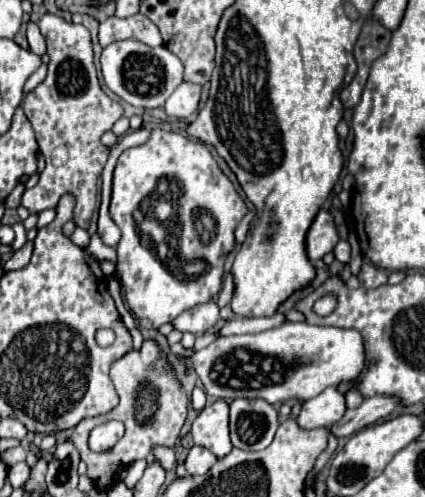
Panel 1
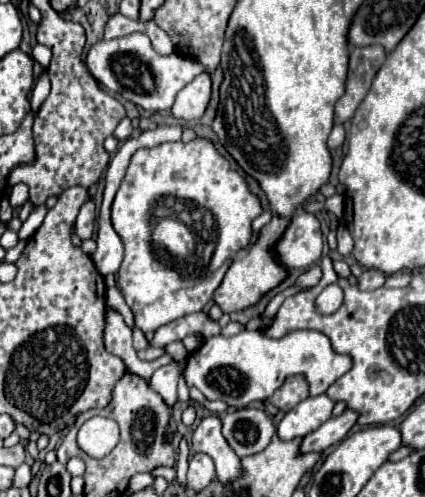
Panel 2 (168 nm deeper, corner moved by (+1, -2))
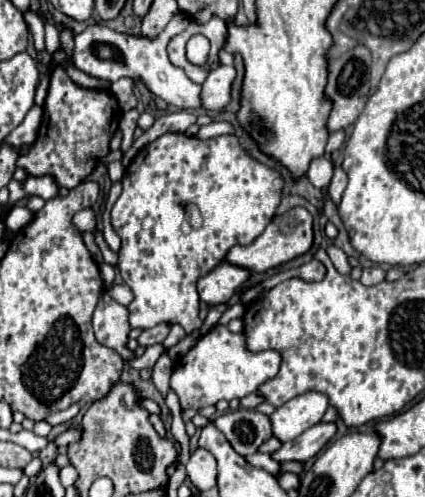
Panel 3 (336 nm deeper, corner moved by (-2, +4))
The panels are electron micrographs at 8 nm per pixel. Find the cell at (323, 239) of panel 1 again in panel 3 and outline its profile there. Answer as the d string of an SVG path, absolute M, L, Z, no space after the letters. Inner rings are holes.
M295 206L289 212L275 216L269 222L269 226L265 228L265 232L255 242L251 242L249 246L233 246L227 252L225 260L229 264L245 268L249 272L265 272L269 268L275 268L283 262L289 262L289 260L305 254L311 248L311 244L313 244L313 226L311 224L313 224L311 214L303 206Z

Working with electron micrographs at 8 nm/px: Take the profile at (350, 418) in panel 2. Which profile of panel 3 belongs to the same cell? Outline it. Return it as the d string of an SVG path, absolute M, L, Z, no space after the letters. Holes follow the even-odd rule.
M315 424L309 430L305 430L301 436L293 438L291 442L281 444L281 448L277 452L271 454L273 460L277 462L305 462L309 458L313 458L337 432L337 426L331 424Z

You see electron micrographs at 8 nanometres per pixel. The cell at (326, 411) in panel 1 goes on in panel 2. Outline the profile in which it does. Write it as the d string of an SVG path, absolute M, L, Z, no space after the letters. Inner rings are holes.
M326 394L302 400L296 408L288 410L286 416L280 420L278 436L282 440L308 436L332 416L332 408L334 402Z

